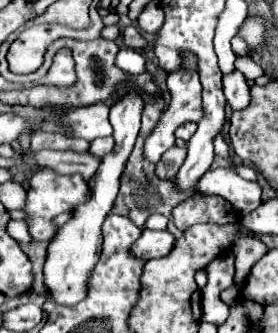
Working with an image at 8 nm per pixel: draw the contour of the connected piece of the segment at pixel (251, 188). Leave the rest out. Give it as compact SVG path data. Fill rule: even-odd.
M218 167L210 169L204 173L204 177L196 185L196 195L218 195L228 199L238 213L246 215L252 209L256 209L262 199L260 199L260 187L258 183L246 181L238 175L236 167Z

